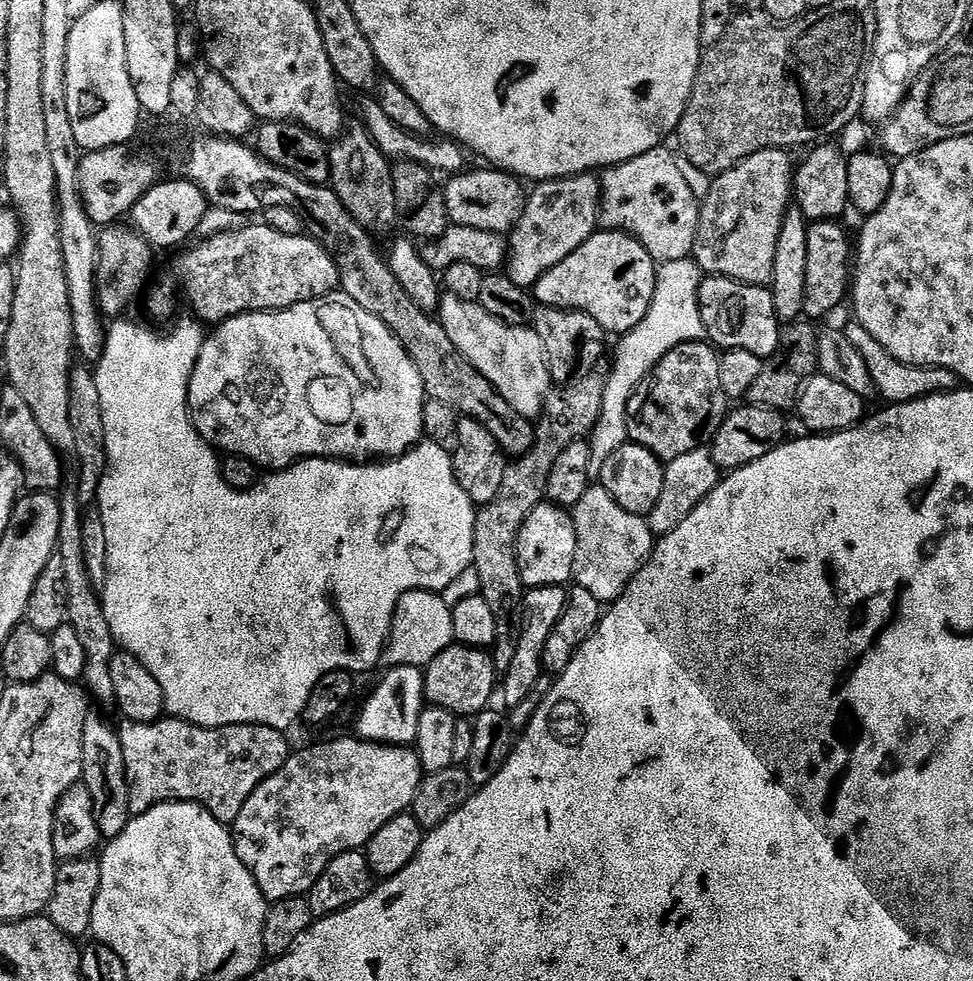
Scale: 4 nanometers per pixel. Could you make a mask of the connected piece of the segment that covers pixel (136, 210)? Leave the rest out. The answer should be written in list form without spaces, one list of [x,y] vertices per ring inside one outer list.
[[[187,178],[180,180],[164,180],[152,185],[147,194],[138,198],[138,202],[130,213],[131,227],[141,236],[147,238],[153,249],[176,248],[179,244],[187,245],[192,235],[201,231],[202,225],[209,215],[210,205],[206,194],[194,181]]]

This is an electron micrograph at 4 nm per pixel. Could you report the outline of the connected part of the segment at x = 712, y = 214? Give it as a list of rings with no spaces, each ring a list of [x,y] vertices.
[[[767,148],[755,152],[729,172],[715,177],[711,181],[712,189],[708,197],[703,197],[700,206],[700,221],[696,245],[692,251],[697,266],[704,274],[711,276],[725,276],[727,279],[737,280],[739,284],[767,285],[772,278],[774,258],[778,250],[778,234],[782,230],[784,215],[788,212],[794,200],[794,160],[787,151],[779,148]]]

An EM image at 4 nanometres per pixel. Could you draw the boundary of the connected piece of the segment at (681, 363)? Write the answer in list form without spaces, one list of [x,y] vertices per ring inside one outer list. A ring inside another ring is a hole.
[[[711,343],[679,345],[653,369],[630,398],[628,439],[648,448],[661,462],[705,447],[722,426],[730,401],[722,390],[721,353]]]

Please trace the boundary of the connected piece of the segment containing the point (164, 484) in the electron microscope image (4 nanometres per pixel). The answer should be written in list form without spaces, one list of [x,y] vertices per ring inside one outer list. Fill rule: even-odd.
[[[128,318],[117,319],[113,324],[116,325],[111,325],[108,328],[108,337],[106,338],[106,346],[104,347],[102,358],[94,368],[94,375],[98,382],[98,395],[102,397],[104,441],[106,442],[106,454],[108,455],[108,471],[104,473],[100,489],[96,495],[96,504],[98,509],[100,508],[98,523],[102,529],[102,547],[106,550],[106,558],[104,559],[106,578],[102,585],[102,603],[106,614],[106,622],[112,631],[113,641],[123,651],[128,652],[131,656],[136,656],[142,662],[142,666],[146,666],[146,670],[150,670],[150,674],[154,674],[154,678],[158,678],[158,686],[162,686],[162,694],[164,695],[164,707],[175,719],[189,720],[191,724],[197,724],[199,728],[215,728],[217,730],[222,730],[231,724],[242,724],[245,726],[261,724],[262,726],[287,730],[296,719],[299,721],[303,717],[311,692],[324,675],[328,675],[332,671],[346,671],[359,674],[359,672],[368,672],[376,663],[378,665],[381,663],[388,642],[388,631],[392,629],[392,615],[398,606],[398,602],[407,592],[441,593],[444,588],[450,586],[455,579],[458,579],[463,571],[472,567],[477,505],[473,504],[472,499],[466,494],[466,490],[462,490],[462,486],[458,482],[456,471],[452,465],[452,453],[442,450],[442,446],[430,442],[427,438],[421,439],[420,443],[414,445],[404,455],[389,459],[387,462],[345,462],[322,456],[313,456],[295,461],[289,468],[281,468],[265,475],[268,476],[265,480],[263,477],[248,491],[234,489],[224,480],[222,460],[218,455],[217,449],[213,448],[207,440],[203,440],[200,437],[199,432],[192,424],[192,417],[188,411],[188,383],[206,339],[205,325],[195,318],[180,320],[177,322],[176,329],[173,332],[168,332],[163,336],[162,333],[155,332],[154,329],[147,328],[144,324],[131,324]]]

